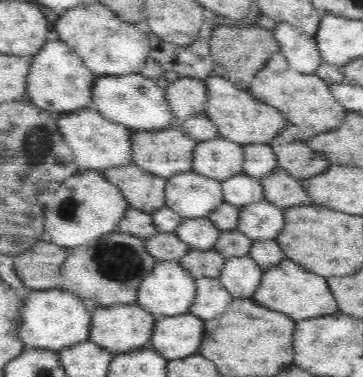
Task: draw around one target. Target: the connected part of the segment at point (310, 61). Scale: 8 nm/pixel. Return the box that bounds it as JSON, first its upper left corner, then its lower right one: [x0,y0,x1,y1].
[275,22,323,73]

